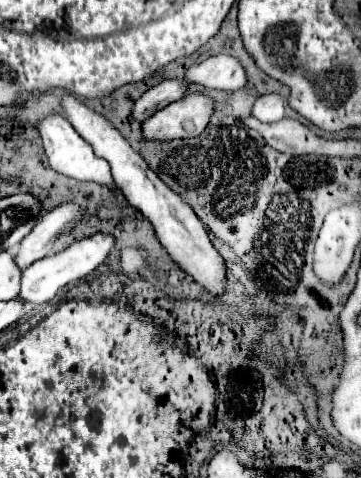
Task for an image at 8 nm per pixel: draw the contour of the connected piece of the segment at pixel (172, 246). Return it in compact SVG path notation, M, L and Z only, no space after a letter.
M64 95L62 107L66 111L68 121L74 125L74 129L86 141L90 141L90 145L94 145L94 151L102 159L106 159L110 163L114 181L122 185L124 197L128 199L128 203L134 209L138 209L150 221L156 239L160 241L164 251L172 257L172 261L178 265L178 269L182 269L186 275L190 275L194 279L194 283L202 289L202 295L206 295L210 299L224 295L226 293L226 263L224 263L222 255L216 251L216 247L212 245L212 241L208 237L208 229L202 225L202 221L196 217L196 213L190 209L190 205L158 179L158 175L146 165L146 161L140 157L140 153L136 153L130 147L130 143L120 135L120 131L114 129L104 117L100 117L96 111L82 105L80 101L76 101L70 95Z

